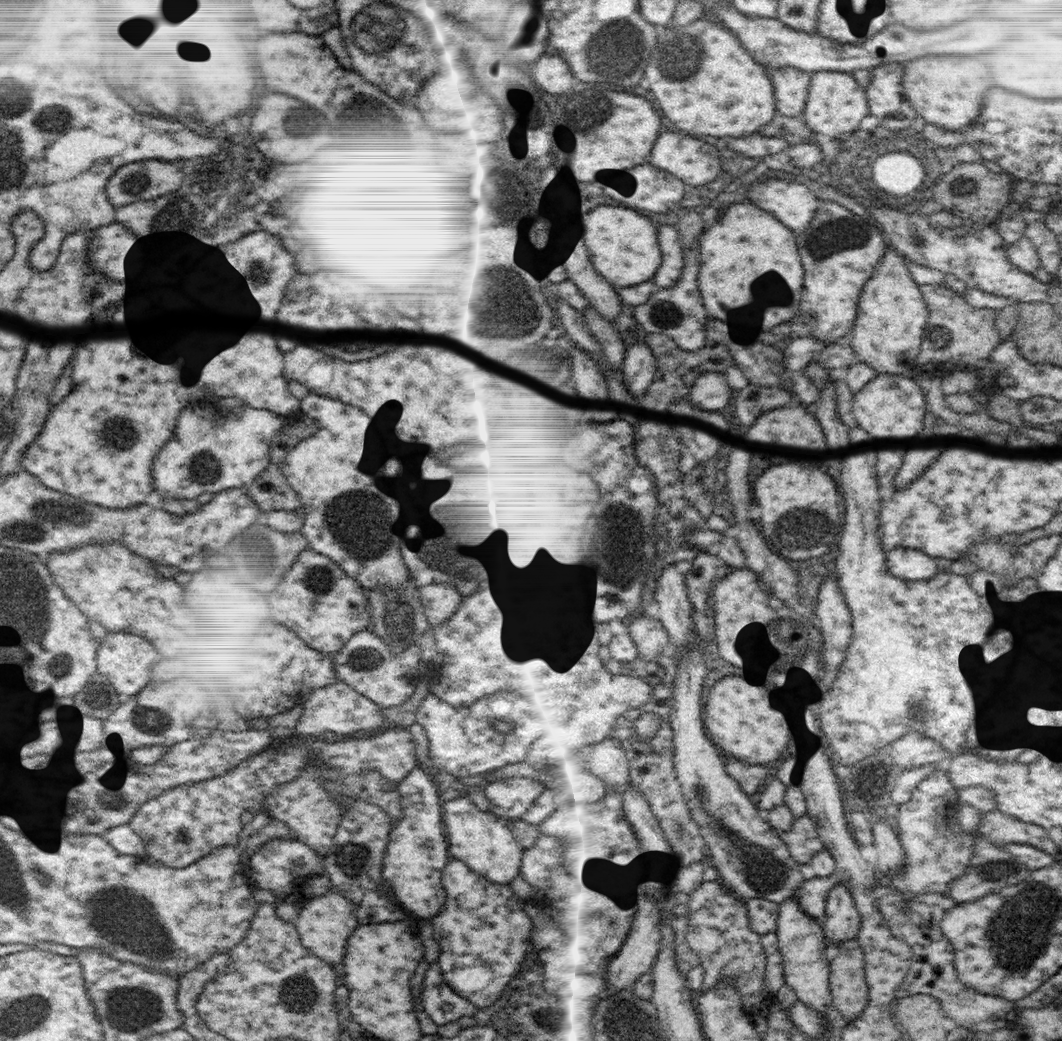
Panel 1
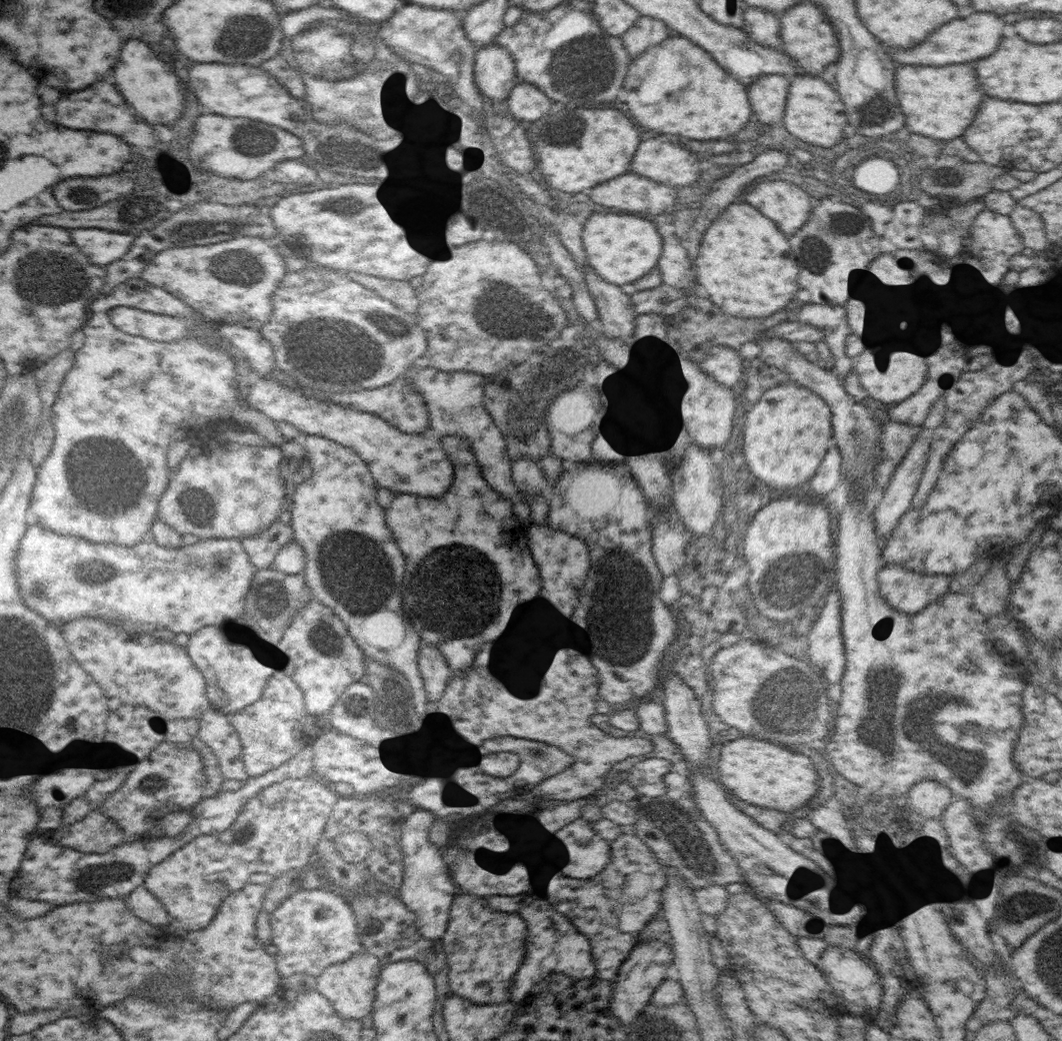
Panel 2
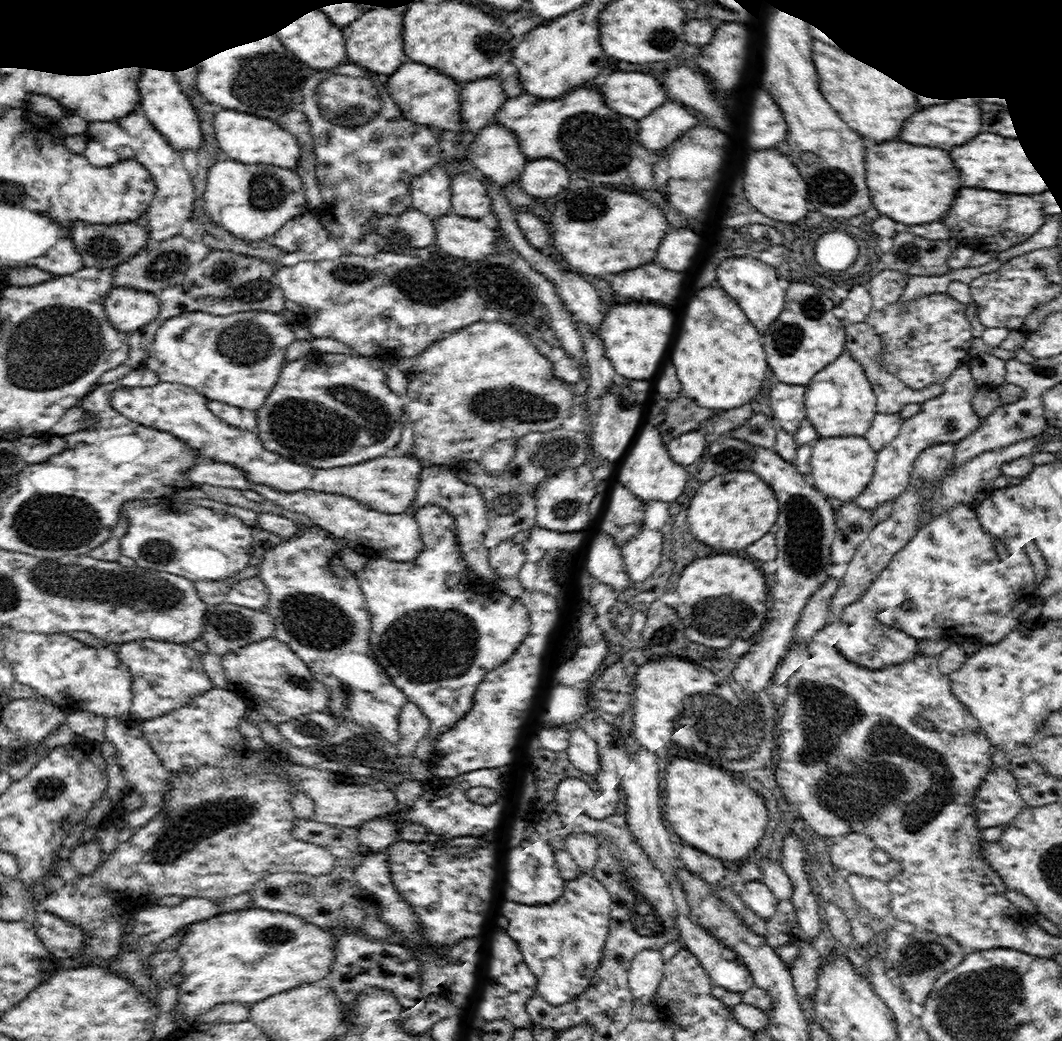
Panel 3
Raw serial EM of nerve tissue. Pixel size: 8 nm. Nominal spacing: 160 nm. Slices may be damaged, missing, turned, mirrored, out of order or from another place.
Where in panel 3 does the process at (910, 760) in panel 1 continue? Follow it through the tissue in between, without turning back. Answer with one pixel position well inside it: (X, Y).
(854, 857)

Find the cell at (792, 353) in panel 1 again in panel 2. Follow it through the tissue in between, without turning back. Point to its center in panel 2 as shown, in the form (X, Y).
(831, 319)

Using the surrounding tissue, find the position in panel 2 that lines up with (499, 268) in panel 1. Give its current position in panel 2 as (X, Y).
(498, 275)

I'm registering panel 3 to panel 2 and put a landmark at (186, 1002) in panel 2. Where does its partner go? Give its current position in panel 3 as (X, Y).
(86, 1032)

